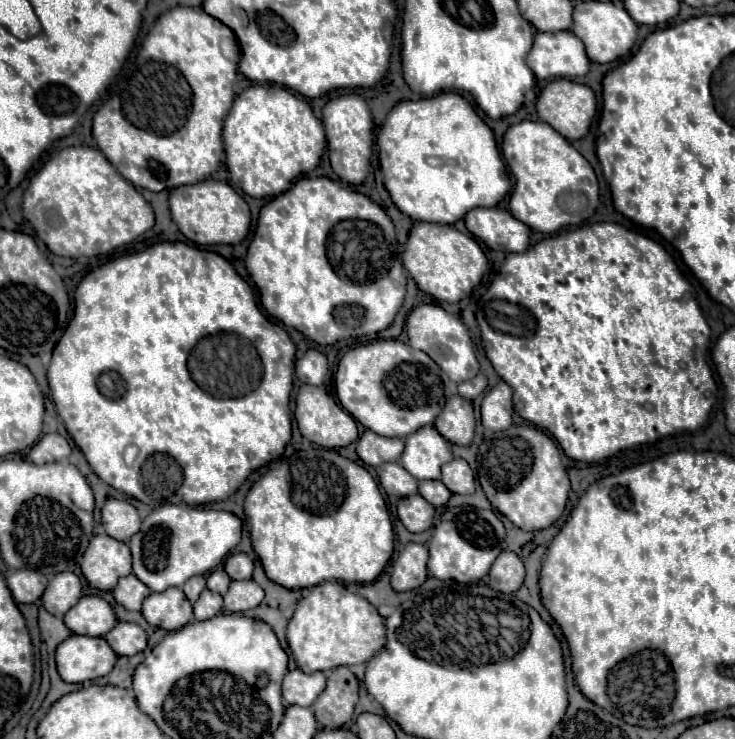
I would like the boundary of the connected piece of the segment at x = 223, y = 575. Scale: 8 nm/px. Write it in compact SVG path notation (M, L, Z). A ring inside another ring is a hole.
M219 566L217 570L213 570L213 572L207 576L207 588L209 588L211 592L221 594L221 596L227 592L229 582L231 582L231 578L227 576L227 572L225 572L221 566Z

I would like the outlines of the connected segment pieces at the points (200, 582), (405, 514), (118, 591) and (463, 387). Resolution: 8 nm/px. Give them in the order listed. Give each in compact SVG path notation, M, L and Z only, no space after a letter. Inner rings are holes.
M195 576L195 578L189 578L183 586L183 592L187 594L187 600L189 602L195 602L199 598L199 594L203 592L205 588L205 576Z
M413 494L399 500L397 514L409 532L425 532L433 524L435 508L421 494Z
M133 574L121 578L113 590L113 598L117 600L117 604L121 604L127 610L141 610L145 596L149 596L149 588Z
M477 374L475 378L467 380L467 382L459 382L457 384L457 394L461 398L467 398L467 400L475 400L479 394L483 394L483 390L487 388L487 378L483 374Z

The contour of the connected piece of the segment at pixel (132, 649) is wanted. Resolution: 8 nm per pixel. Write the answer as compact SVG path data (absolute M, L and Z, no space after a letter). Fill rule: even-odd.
M117 622L115 628L105 634L105 640L117 656L133 656L147 646L145 630L133 622Z

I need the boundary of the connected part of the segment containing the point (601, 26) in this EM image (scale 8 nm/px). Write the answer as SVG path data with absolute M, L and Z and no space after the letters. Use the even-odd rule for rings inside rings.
M579 2L573 10L573 28L571 32L585 44L587 56L593 62L607 64L625 56L637 36L637 24L631 20L625 8L615 6L613 2Z

